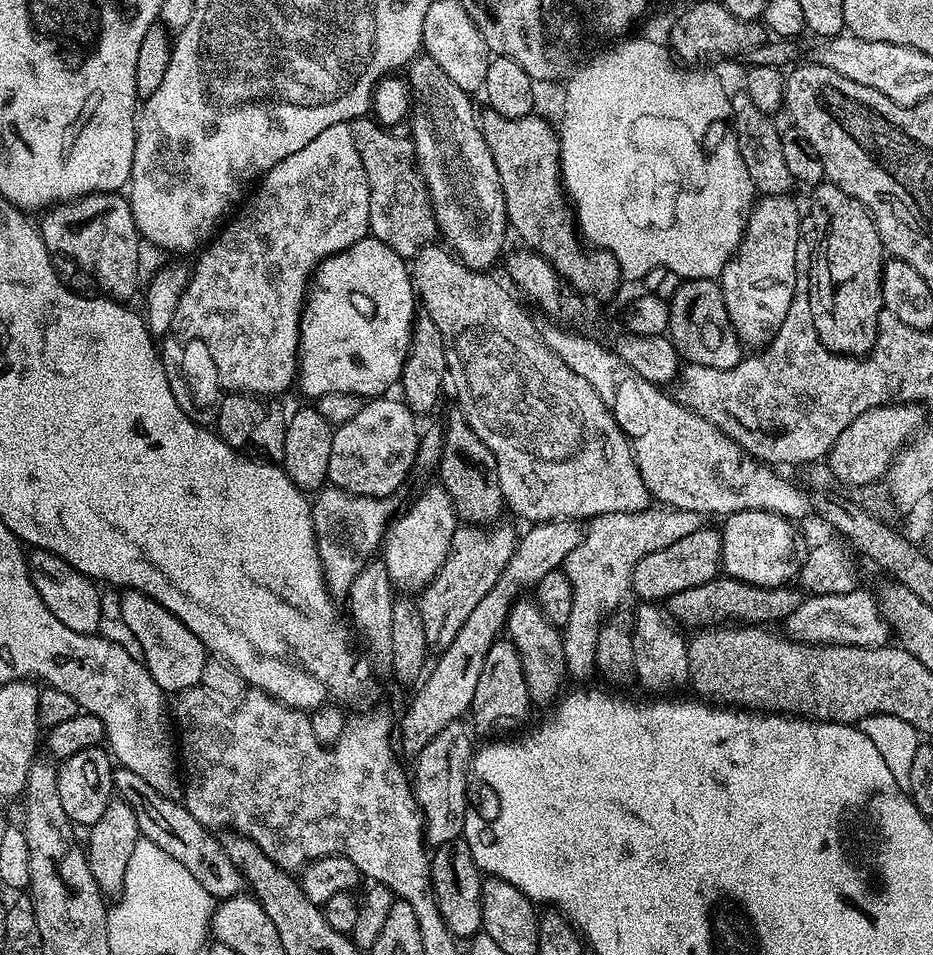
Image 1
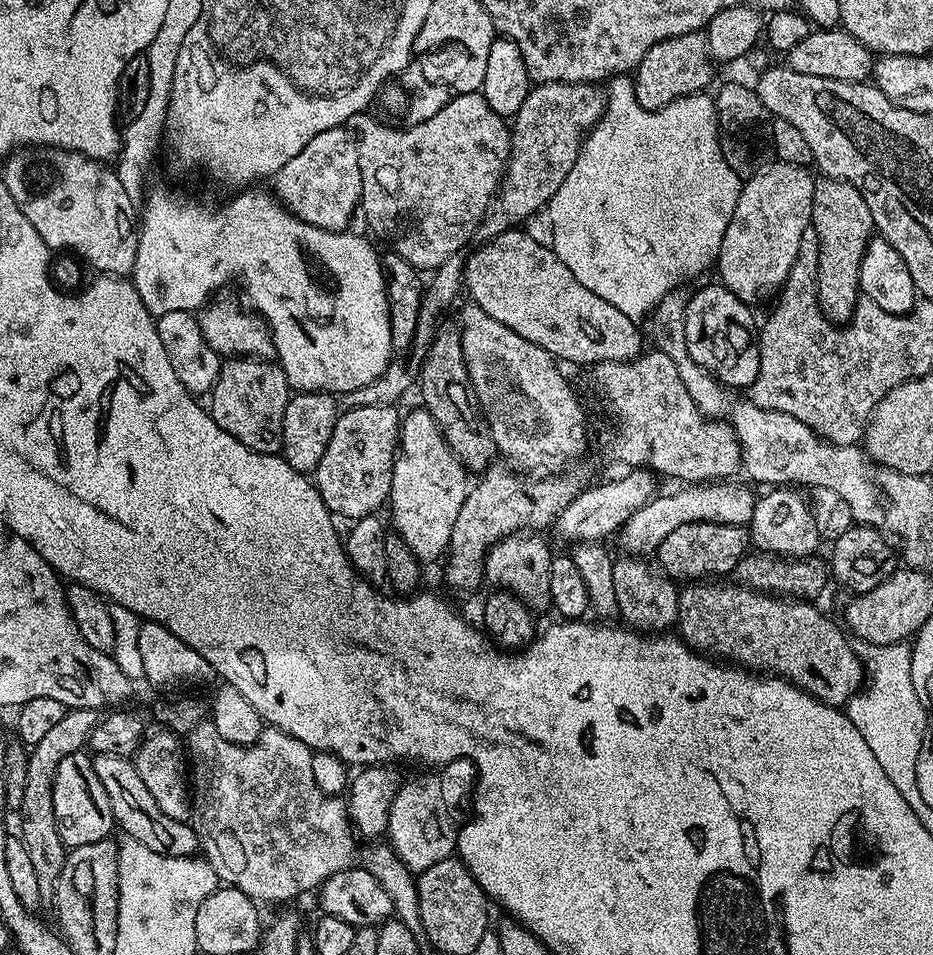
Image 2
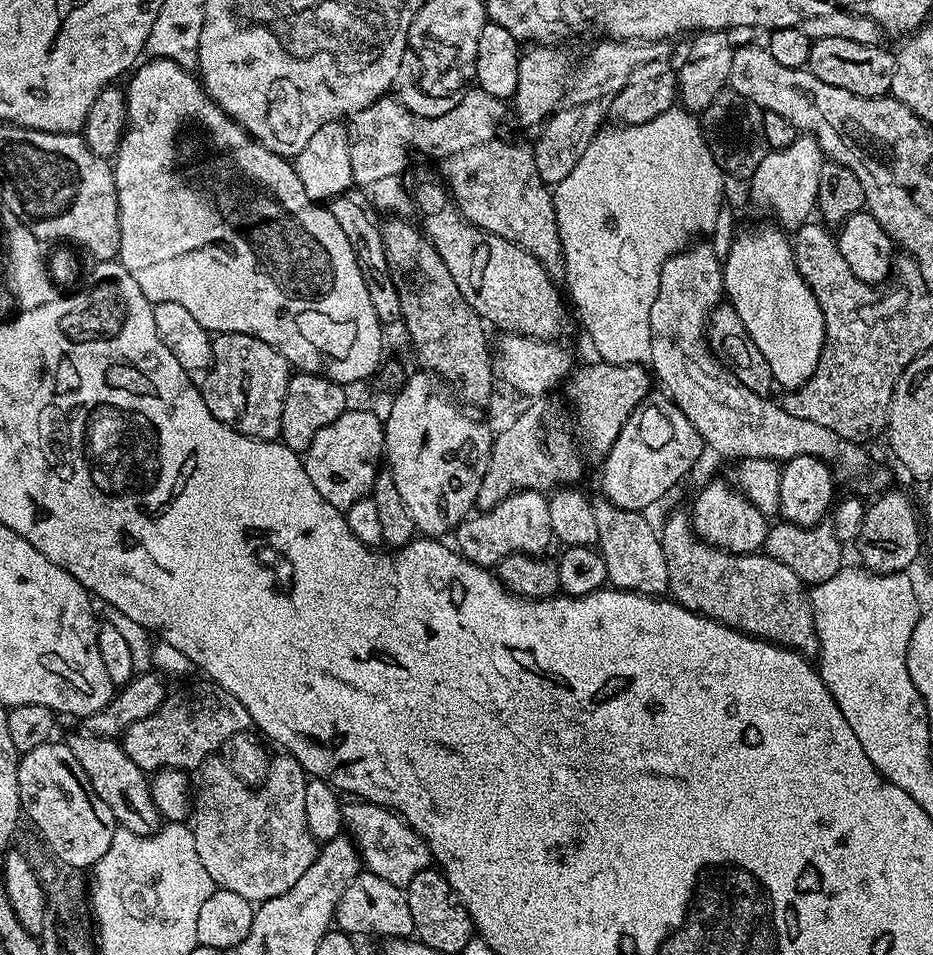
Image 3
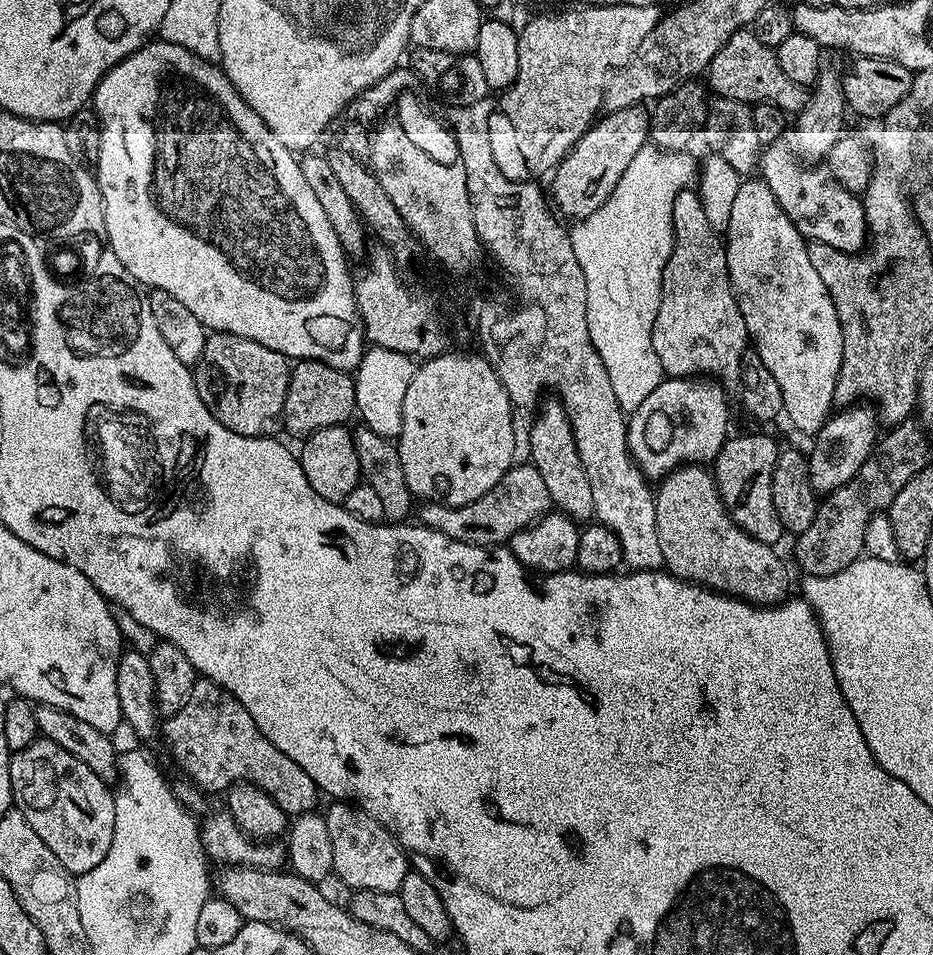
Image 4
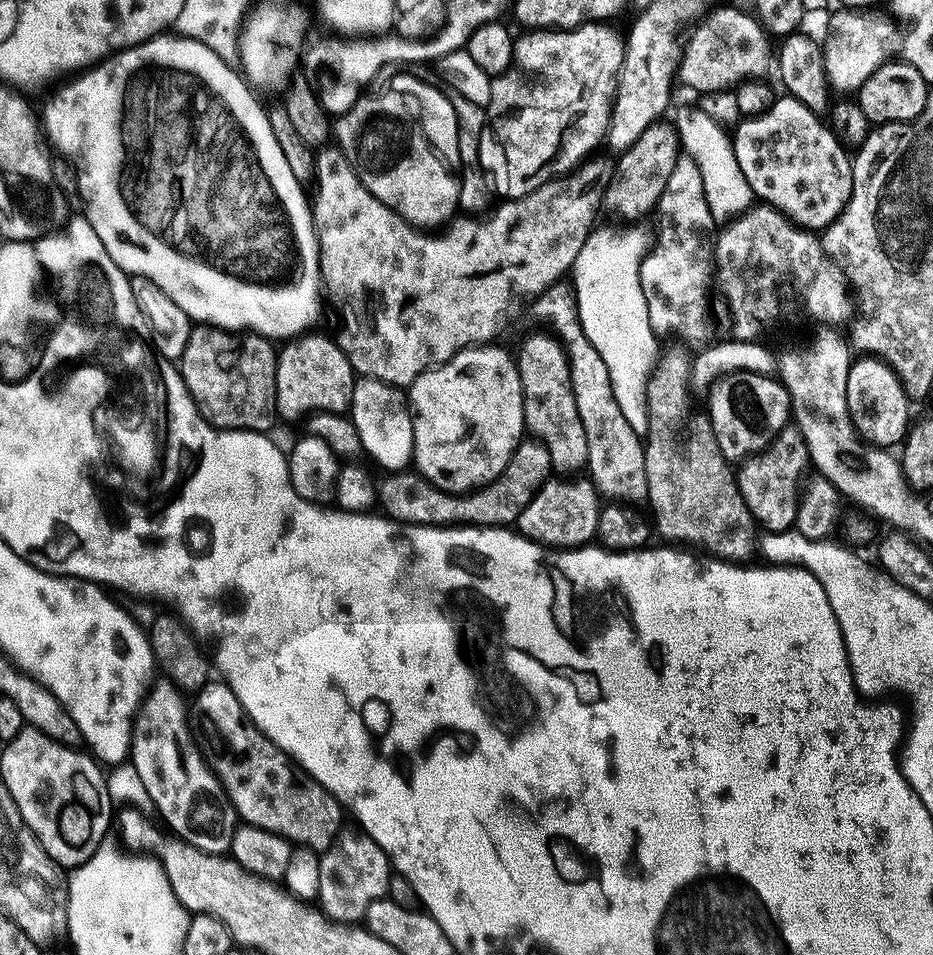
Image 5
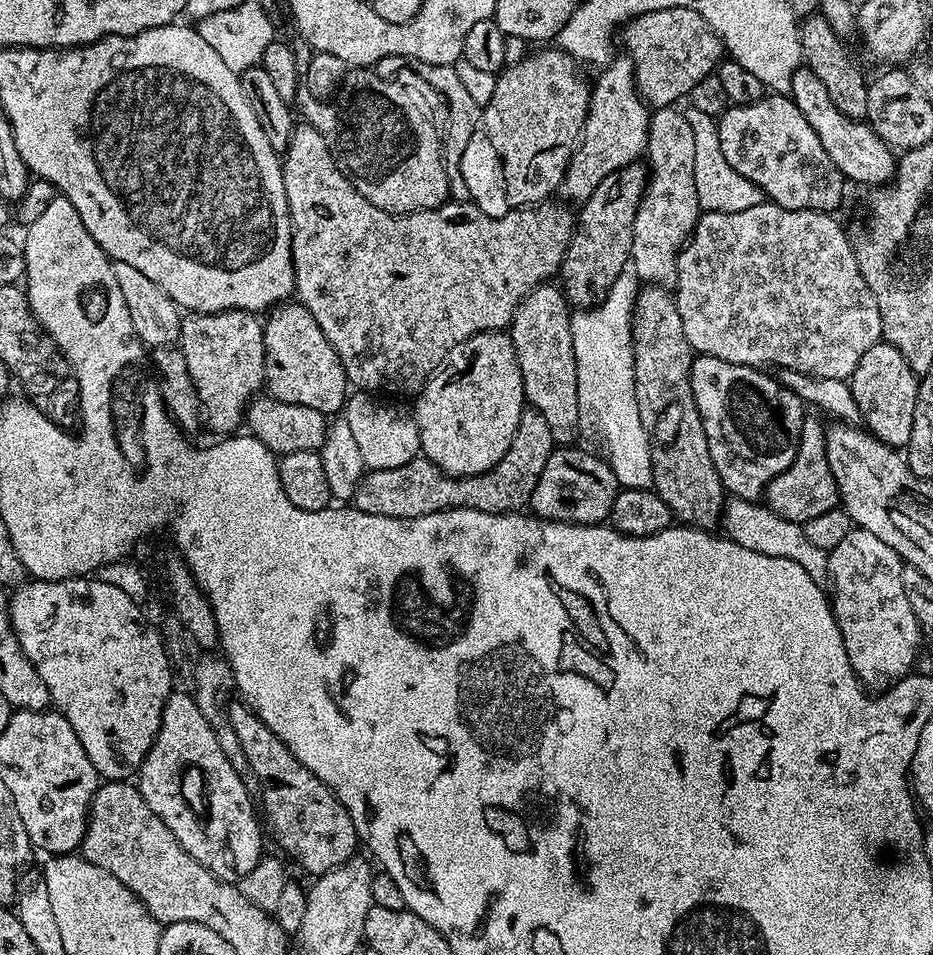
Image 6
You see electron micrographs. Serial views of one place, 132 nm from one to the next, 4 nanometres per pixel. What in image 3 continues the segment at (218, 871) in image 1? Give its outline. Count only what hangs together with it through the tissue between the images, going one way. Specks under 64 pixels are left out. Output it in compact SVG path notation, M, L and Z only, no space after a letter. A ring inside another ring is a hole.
M79 735L67 737L67 746L74 758L82 762L82 770L86 770L94 790L98 790L98 798L102 798L102 802L110 806L110 814L114 814L117 825L136 836L153 836L159 832L162 820L152 801L149 777L141 768L134 766L134 762L130 762L123 743L107 736Z

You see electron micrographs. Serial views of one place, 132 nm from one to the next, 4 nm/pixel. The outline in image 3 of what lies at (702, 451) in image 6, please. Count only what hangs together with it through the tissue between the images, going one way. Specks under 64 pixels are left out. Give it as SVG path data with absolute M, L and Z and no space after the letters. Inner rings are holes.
M684 510L671 512L658 535L662 554L666 554L668 592L677 604L736 632L791 648L805 657L819 653L812 602L805 584L790 566L763 554L723 552L704 543L692 531L689 513Z

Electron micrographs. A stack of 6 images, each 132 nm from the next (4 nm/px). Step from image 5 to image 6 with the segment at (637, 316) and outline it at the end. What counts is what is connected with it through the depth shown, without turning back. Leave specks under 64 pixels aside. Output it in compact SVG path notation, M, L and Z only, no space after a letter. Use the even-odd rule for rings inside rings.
M625 270L608 285L600 304L589 312L580 312L571 317L572 345L576 355L576 378L580 381L586 393L586 404L592 407L592 416L598 427L604 431L608 439L606 459L614 470L617 485L621 489L653 487L652 482L652 450L650 434L642 426L642 418L638 414L638 402L634 398L634 354L632 341L634 339L634 309L638 280L631 271Z

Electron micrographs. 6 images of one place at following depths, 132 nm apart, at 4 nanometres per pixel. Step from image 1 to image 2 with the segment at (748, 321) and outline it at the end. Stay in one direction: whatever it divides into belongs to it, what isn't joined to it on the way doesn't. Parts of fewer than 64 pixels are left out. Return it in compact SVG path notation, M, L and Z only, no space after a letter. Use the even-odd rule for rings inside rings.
M772 162L763 170L757 172L755 176L747 177L743 181L740 193L738 194L738 206L734 206L734 214L730 218L730 226L726 226L726 234L722 238L720 255L717 256L715 263L715 267L717 269L720 268L720 276L718 276L719 283L723 284L725 288L729 288L743 304L756 306L759 300L764 300L767 296L775 297L788 280L790 266L794 266L794 258L798 258L798 246L802 246L802 234L806 234L806 230L812 223L812 194L816 180L810 173L811 171L808 168L799 168L796 164Z

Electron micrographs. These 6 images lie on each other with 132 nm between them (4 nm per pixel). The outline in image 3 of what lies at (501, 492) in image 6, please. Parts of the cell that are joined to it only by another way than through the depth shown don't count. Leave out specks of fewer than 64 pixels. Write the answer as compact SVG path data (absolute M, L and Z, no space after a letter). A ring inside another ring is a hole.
M516 492L493 508L469 515L454 530L459 551L469 562L481 566L498 565L502 558L519 552L527 556L547 553L548 543L554 540L548 499L543 492Z

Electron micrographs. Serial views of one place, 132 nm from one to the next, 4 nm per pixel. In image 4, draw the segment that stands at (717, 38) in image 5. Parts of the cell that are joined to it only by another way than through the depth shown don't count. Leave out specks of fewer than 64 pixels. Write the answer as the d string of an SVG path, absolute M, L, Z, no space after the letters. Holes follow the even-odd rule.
M752 30L736 31L716 54L706 69L706 84L713 88L716 96L727 96L730 100L741 100L746 105L773 104L786 114L795 114L804 107L809 98L805 85L790 82L778 66L773 49L766 47L755 37Z

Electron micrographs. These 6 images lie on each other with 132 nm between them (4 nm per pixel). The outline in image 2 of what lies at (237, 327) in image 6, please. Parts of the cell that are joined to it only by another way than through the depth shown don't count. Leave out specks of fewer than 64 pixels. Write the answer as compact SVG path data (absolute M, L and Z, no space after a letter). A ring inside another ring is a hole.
M237 356L225 359L220 365L216 385L210 393L210 411L214 422L226 434L238 438L242 446L275 456L282 449L282 417L286 414L289 395L288 379L279 363L268 358Z

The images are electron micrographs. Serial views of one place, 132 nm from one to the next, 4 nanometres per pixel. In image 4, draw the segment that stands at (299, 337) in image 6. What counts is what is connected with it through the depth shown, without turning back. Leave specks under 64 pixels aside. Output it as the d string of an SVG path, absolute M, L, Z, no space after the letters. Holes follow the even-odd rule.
M297 360L291 365L282 421L285 433L307 438L326 426L347 425L355 412L356 382L352 372L343 372L317 360Z

